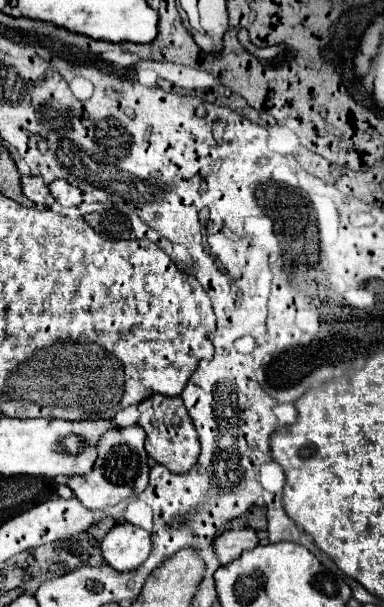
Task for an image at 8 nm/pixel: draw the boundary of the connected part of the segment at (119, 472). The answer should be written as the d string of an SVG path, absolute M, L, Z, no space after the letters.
M129 426L119 430L109 430L97 444L97 460L89 474L71 476L67 486L79 498L79 502L89 510L101 510L113 506L129 496L135 496L145 490L149 478L147 452L143 448L145 430L141 426Z

